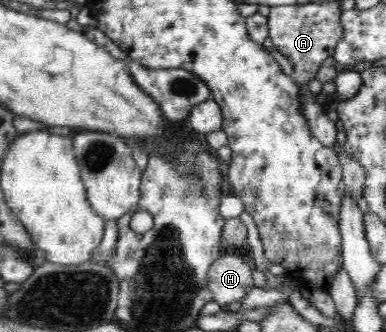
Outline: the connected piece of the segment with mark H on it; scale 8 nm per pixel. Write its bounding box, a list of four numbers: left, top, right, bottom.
[207,254,255,308]

